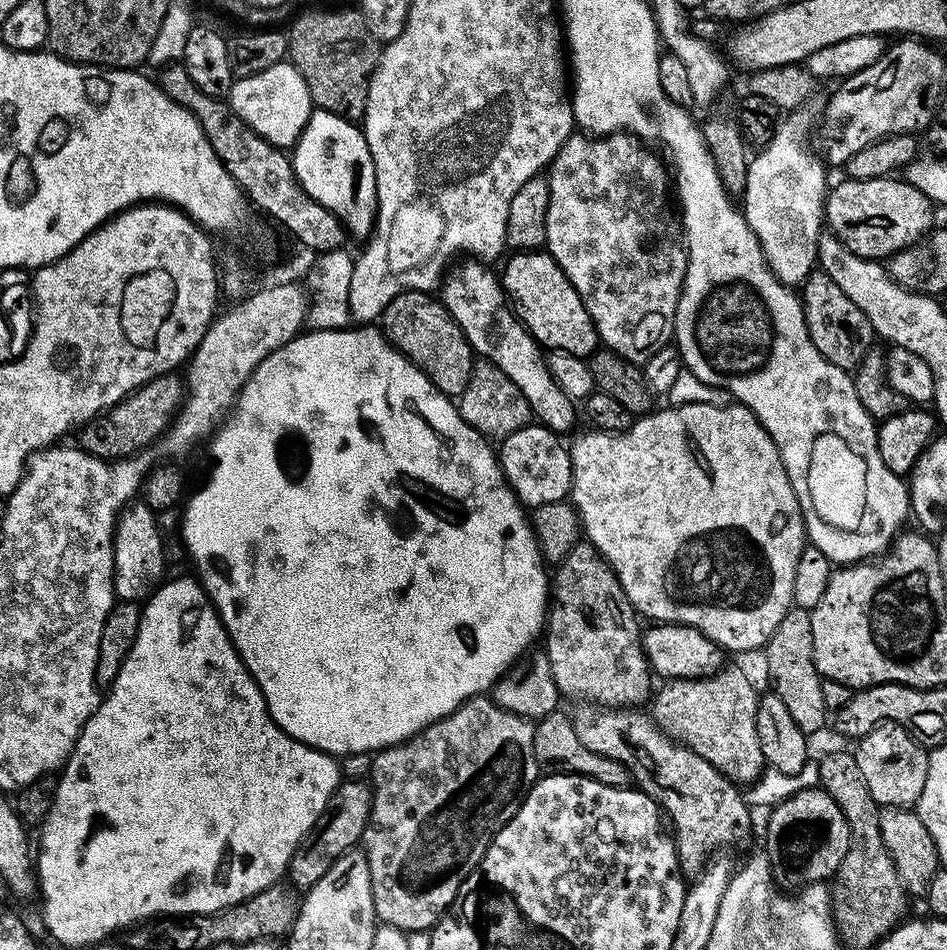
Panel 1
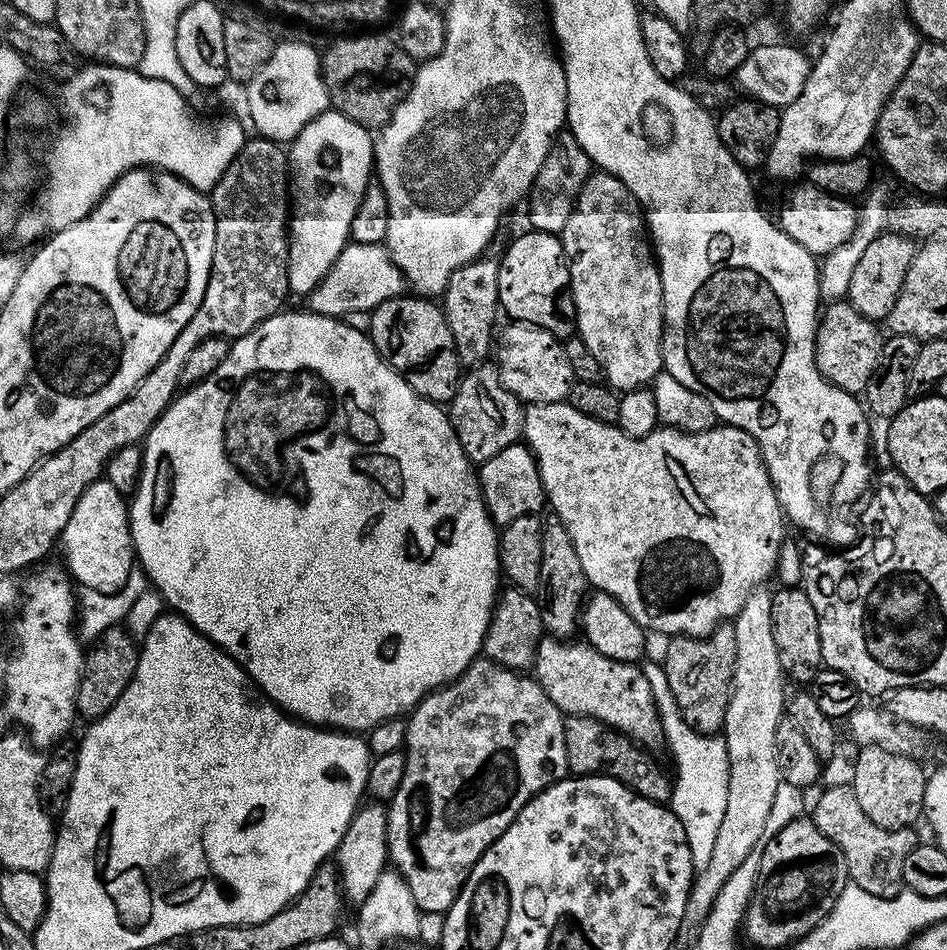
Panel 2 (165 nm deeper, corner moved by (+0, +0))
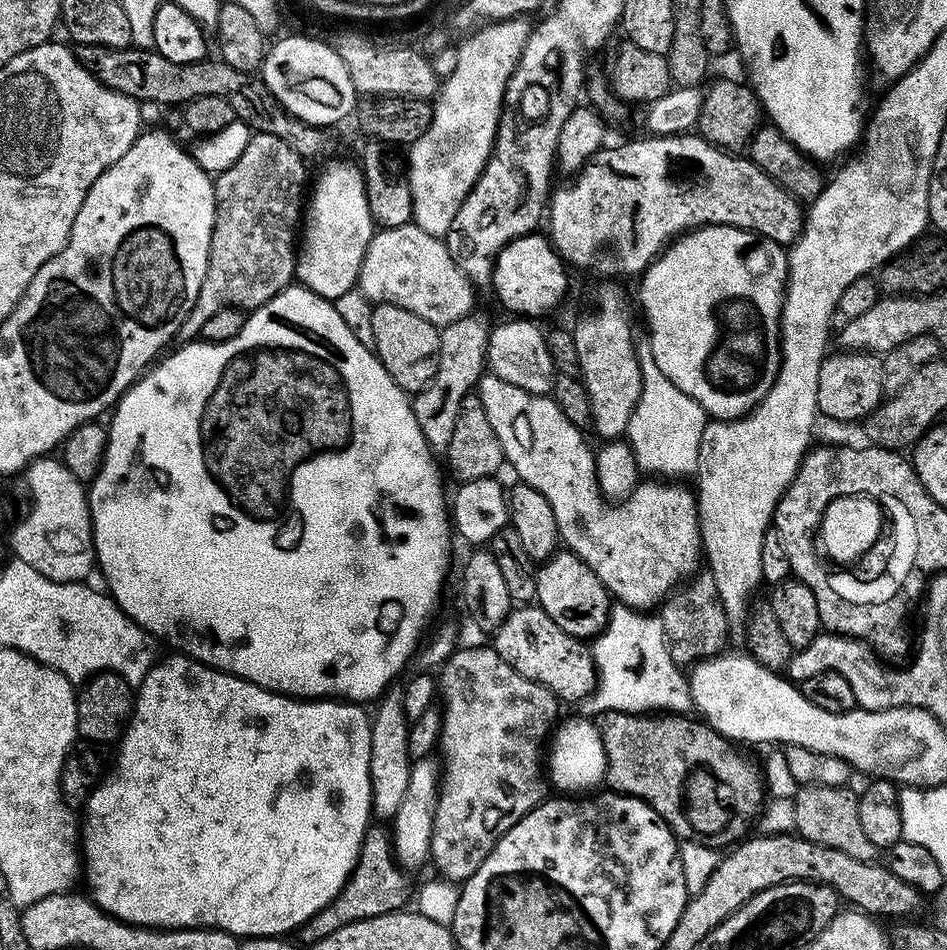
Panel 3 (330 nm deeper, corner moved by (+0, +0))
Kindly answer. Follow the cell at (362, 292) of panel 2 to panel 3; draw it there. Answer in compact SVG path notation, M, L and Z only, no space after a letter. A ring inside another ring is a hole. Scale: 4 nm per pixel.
M415 222L381 228L373 235L362 258L358 291L373 305L393 304L437 326L453 324L469 315L477 295L466 274L450 258L443 239L426 234Z

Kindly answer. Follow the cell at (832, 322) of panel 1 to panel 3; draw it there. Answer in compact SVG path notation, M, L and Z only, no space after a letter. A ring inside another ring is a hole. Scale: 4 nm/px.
M847 350L837 351L837 356L833 354L825 355L824 361L818 370L818 394L816 395L816 406L821 417L829 416L832 420L860 420L871 416L872 411L879 408L885 399L882 390L882 366L883 359L876 354L861 354L849 352Z

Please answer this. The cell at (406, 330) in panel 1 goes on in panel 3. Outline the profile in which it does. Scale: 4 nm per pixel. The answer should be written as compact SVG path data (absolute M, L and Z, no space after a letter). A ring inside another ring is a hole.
M377 304L373 307L374 351L382 366L394 378L394 382L405 394L415 394L428 385L438 370L440 357L440 328L402 310L393 304Z

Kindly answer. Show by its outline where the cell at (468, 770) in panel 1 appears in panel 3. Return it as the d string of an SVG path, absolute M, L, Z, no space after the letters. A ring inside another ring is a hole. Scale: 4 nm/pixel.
M485 646L485 648L457 647L450 659L439 669L438 696L441 701L444 699L444 704L442 703L444 721L442 722L440 743L438 745L439 755L444 755L444 760L442 759L440 790L436 798L434 830L432 831L432 855L430 860L433 865L436 863L436 868L440 871L437 873L443 879L453 882L463 882L476 873L478 866L482 866L482 862L490 854L490 850L494 850L494 846L503 838L506 830L510 830L510 826L517 824L528 811L545 799L546 745L549 743L550 737L554 732L554 725L557 723L556 704L558 705L558 697L546 686L542 686L530 678L522 678L522 674L518 674L518 670L514 670L514 666L510 666L510 662L503 660L497 654L495 648L491 646Z

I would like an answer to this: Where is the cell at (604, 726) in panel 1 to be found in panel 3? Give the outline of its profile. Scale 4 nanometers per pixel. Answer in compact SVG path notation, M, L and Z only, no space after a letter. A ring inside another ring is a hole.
M539 606L513 607L511 614L502 622L502 626L496 628L490 644L503 660L510 662L510 666L514 666L518 674L522 674L522 678L530 678L546 686L561 701L583 702L596 689L596 663L592 660L589 645L583 640L576 640L570 634L566 634L566 630L561 630L554 623L554 618L550 618L550 614L543 612Z

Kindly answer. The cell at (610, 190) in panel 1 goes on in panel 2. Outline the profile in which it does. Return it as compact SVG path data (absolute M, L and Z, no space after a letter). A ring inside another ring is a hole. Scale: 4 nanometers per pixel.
M596 170L582 186L574 214L570 214L559 237L568 260L572 301L576 307L576 332L580 340L586 342L586 350L596 358L607 385L618 392L649 385L657 373L663 371L664 295L644 209L617 176Z

